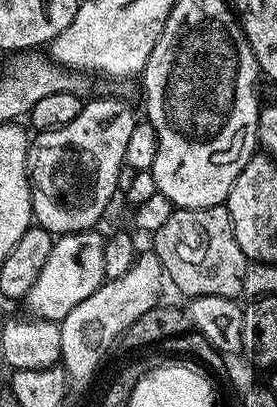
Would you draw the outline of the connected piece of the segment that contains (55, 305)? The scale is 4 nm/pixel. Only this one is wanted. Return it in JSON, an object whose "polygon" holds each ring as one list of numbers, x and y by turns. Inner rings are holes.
{"polygon":[[98,232,61,235,54,243,52,256,48,256,48,264,44,264,44,268,40,270,40,276,36,278,36,284,30,289,28,295,29,313,43,318,45,321,61,323,62,318,68,316,68,312,72,312,72,308,76,308,76,304,80,304,80,300,88,300,88,296,92,296,92,292,96,292,96,288,102,286,106,278,104,272,105,251,106,244,103,235,98,235]]}

